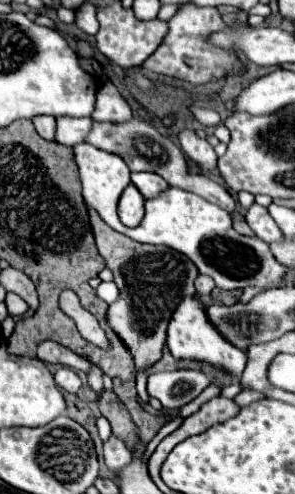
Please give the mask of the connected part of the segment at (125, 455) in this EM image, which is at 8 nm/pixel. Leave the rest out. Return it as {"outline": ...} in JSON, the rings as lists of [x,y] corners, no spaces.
{"outline":[[[111,436],[111,438],[105,442],[103,456],[105,456],[107,468],[109,468],[113,474],[119,474],[119,470],[121,470],[123,466],[129,466],[129,464],[133,462],[133,454],[127,450],[127,446],[123,444],[123,440],[119,440],[117,436]]]}

